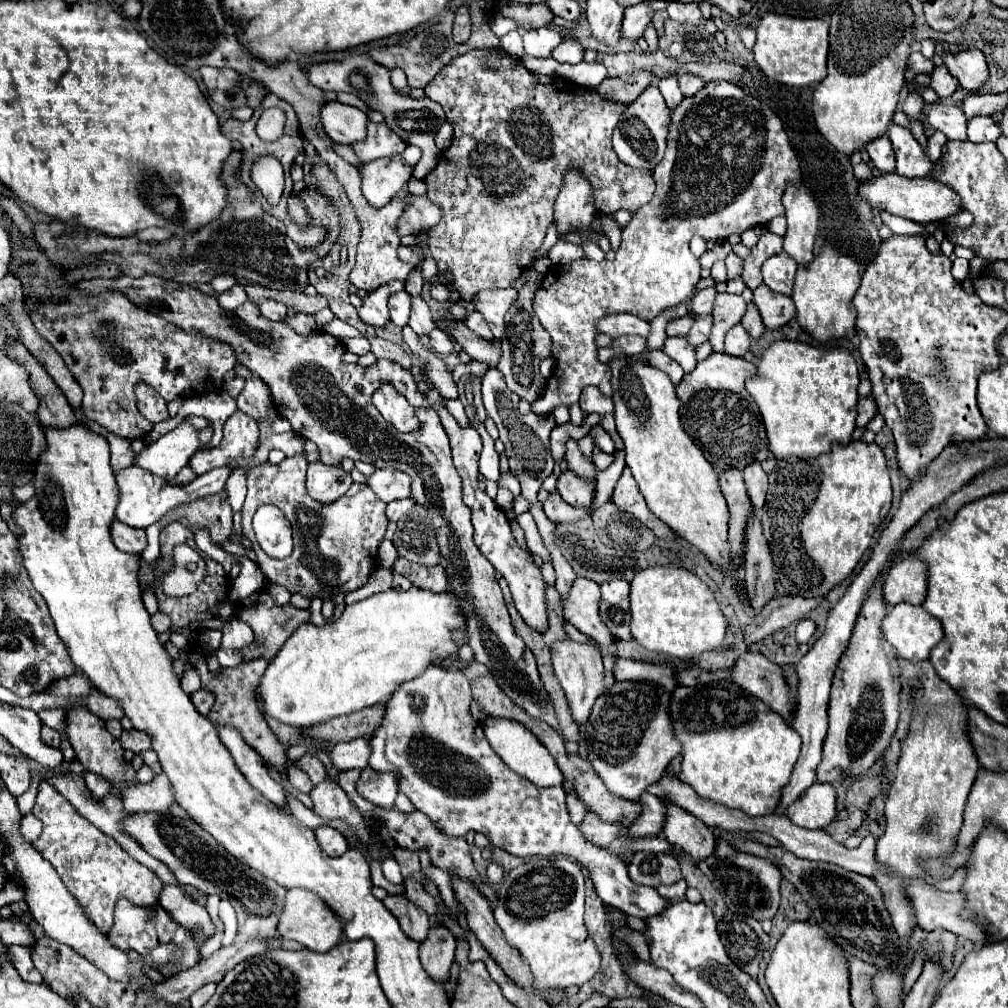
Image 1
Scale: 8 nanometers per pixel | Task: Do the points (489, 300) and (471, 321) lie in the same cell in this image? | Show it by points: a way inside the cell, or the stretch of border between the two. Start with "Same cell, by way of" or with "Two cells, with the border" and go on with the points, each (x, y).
Two cells, with the border (470, 309), (479, 311), (479, 314), (486, 318), (486, 321), (488, 322), (488, 325), (490, 326), (491, 332), (493, 334), (493, 340)

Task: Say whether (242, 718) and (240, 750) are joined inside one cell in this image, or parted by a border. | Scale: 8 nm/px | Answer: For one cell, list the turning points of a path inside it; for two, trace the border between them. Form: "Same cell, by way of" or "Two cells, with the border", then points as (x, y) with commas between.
Two cells, with the border (216, 726), (228, 724), (235, 727), (240, 731), (246, 743), (253, 747), (262, 759), (265, 759), (269, 768)

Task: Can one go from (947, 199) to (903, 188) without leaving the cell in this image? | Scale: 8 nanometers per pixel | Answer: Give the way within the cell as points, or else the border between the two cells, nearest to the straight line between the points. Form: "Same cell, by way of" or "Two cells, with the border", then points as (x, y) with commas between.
Same cell, by way of (925, 196)

